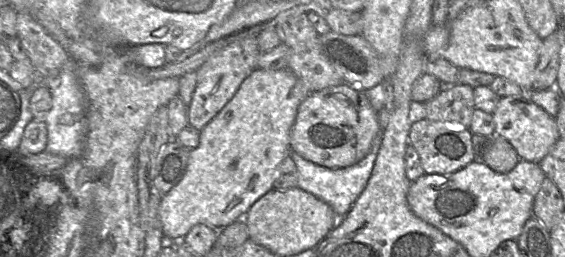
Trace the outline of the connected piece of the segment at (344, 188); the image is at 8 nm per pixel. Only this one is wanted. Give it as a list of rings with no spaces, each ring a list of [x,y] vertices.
[[[382,109],[378,111],[377,115],[380,124],[380,132],[374,138],[369,153],[361,161],[352,166],[331,169],[314,164],[294,151],[289,153],[289,156],[297,166],[298,187],[327,203],[333,209],[338,219],[343,218],[349,212],[357,198],[365,189],[368,180],[371,177],[376,157],[382,143],[383,131],[388,124],[389,111]]]

